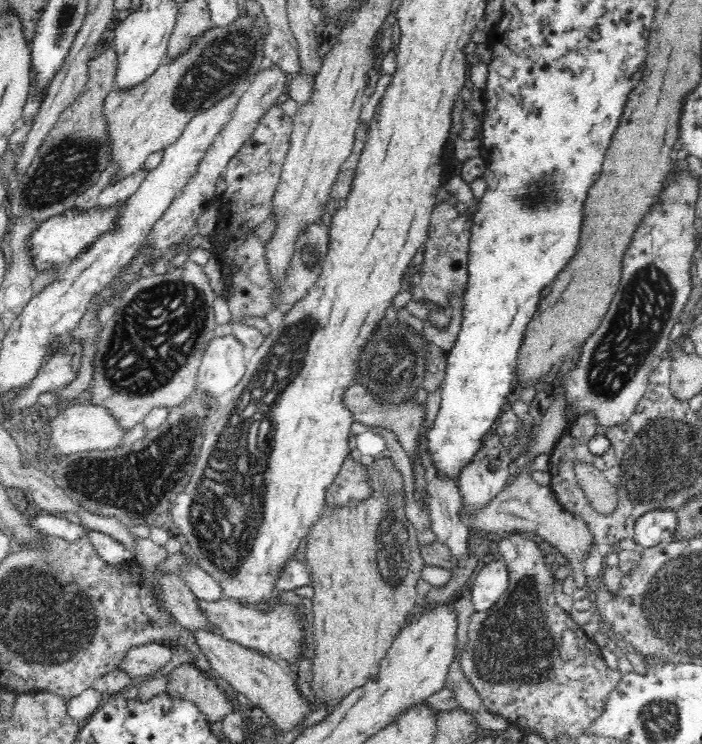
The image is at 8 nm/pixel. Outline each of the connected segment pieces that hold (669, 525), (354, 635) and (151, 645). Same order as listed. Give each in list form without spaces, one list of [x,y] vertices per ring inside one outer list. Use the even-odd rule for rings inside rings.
[[[653,510],[643,514],[635,528],[635,542],[638,547],[650,548],[663,541],[674,538],[678,524],[677,514],[673,510]]]
[[[381,457],[375,459],[373,463],[368,466],[370,470],[370,483],[373,486],[374,494],[368,497],[365,501],[359,502],[357,505],[349,507],[338,507],[337,509],[328,509],[324,511],[322,520],[318,520],[315,526],[310,529],[306,541],[301,550],[301,558],[308,564],[311,572],[312,582],[311,586],[314,589],[314,596],[311,598],[312,602],[312,638],[316,644],[314,652],[314,660],[312,660],[312,690],[316,694],[316,700],[321,704],[326,704],[328,708],[328,715],[332,714],[338,704],[344,702],[345,696],[348,696],[354,689],[364,686],[368,681],[375,681],[378,678],[378,671],[381,665],[381,660],[386,656],[394,637],[400,630],[400,624],[405,622],[408,617],[408,612],[414,608],[414,604],[419,601],[416,592],[416,584],[420,579],[420,574],[425,566],[421,555],[421,548],[418,546],[418,539],[416,536],[416,529],[406,519],[403,499],[405,498],[405,491],[403,488],[403,479],[400,471],[396,468],[393,461],[388,457]]]
[[[148,642],[133,646],[120,661],[119,667],[131,677],[153,674],[170,662],[172,648],[164,642]]]

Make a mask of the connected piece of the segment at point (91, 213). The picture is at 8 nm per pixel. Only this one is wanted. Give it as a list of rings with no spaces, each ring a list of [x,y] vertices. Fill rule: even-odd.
[[[116,202],[112,206],[95,206],[89,210],[78,210],[69,205],[62,212],[51,214],[44,221],[36,222],[37,226],[29,237],[27,256],[36,269],[37,274],[56,270],[59,272],[66,266],[70,266],[72,260],[76,260],[80,254],[88,252],[90,246],[106,234],[112,234],[120,226],[121,212],[119,210],[127,203]]]

